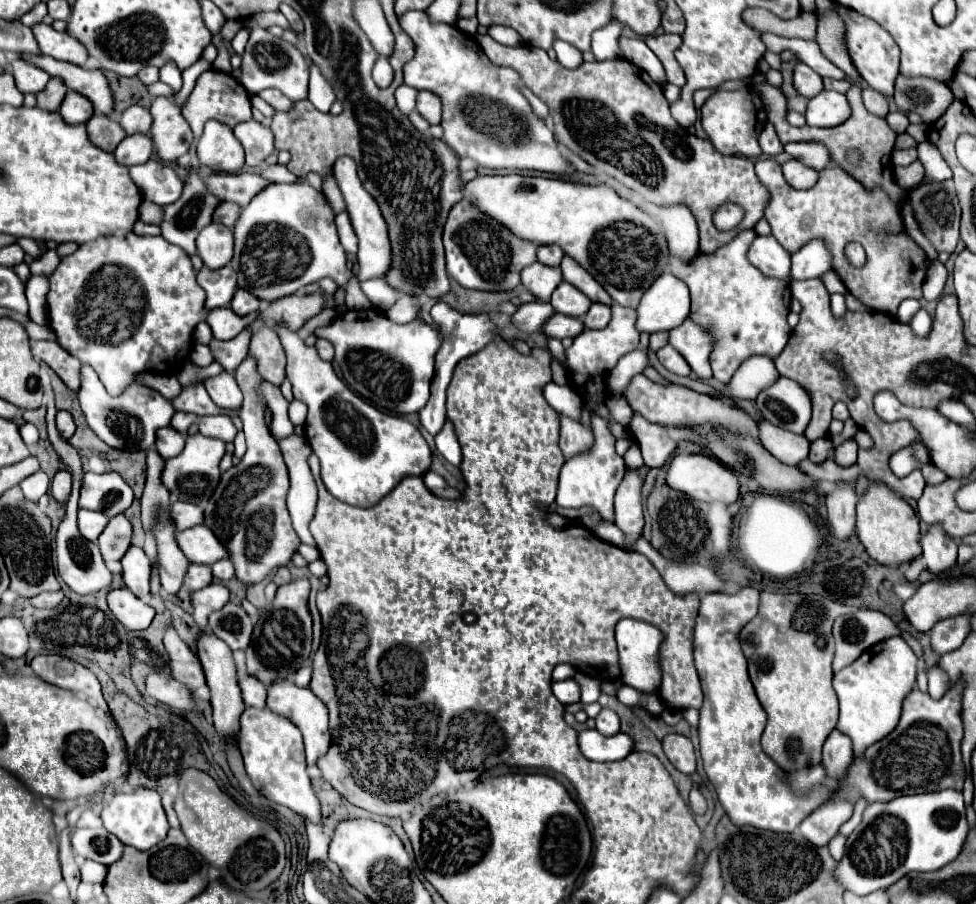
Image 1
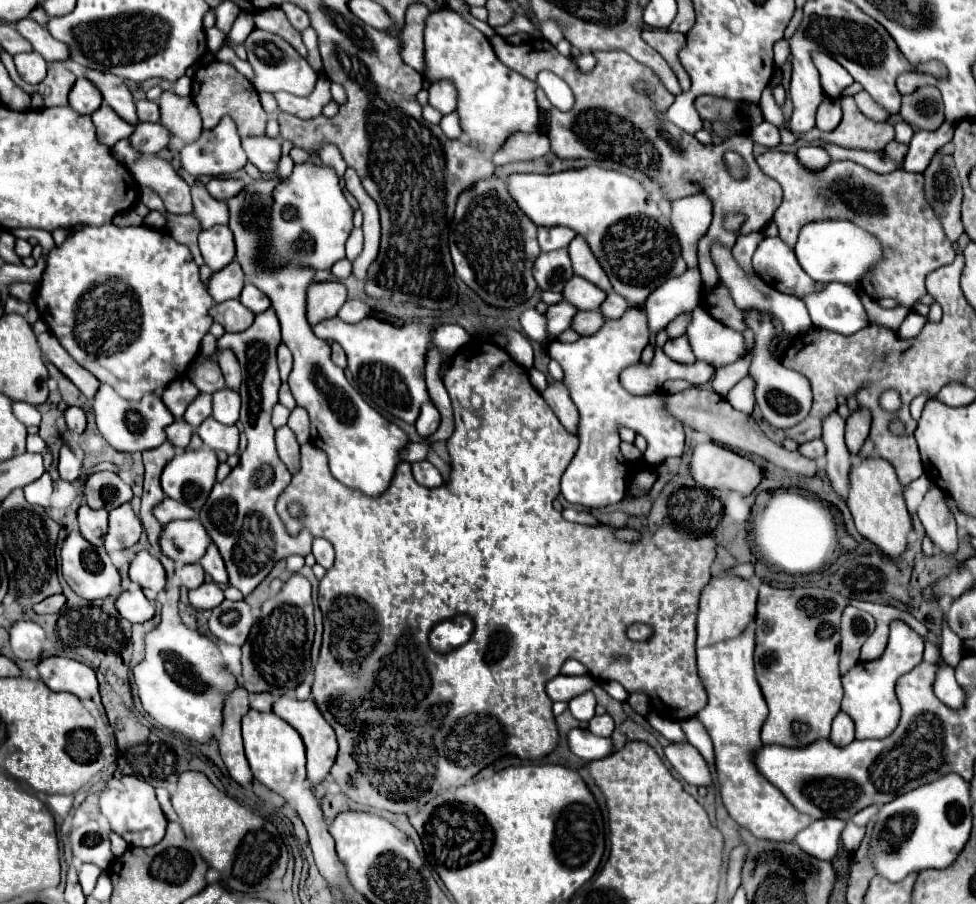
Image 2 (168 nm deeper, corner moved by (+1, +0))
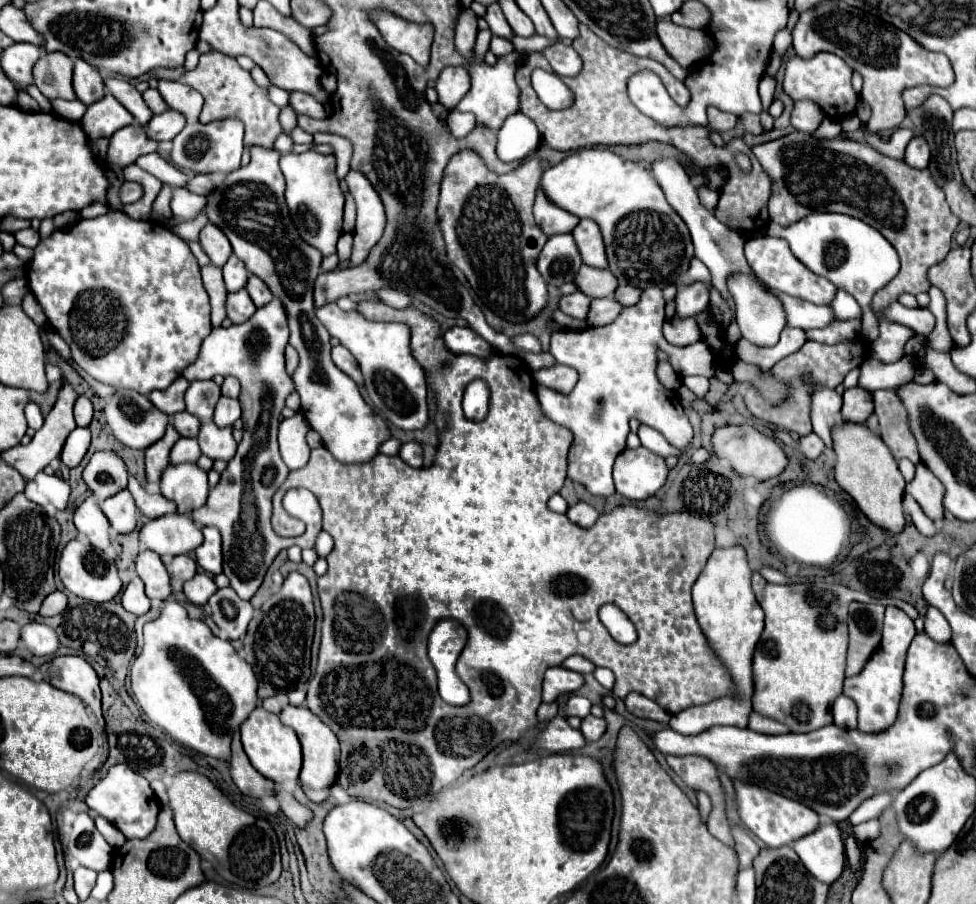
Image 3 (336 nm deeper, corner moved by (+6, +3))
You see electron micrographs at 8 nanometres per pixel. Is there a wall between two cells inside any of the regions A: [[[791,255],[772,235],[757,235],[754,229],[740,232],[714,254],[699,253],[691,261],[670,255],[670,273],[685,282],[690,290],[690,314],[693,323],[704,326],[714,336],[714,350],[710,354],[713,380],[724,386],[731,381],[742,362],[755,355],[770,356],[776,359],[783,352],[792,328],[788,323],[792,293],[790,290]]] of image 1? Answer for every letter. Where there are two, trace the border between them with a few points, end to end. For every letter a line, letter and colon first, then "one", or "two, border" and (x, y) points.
A: two, border (757, 236), (748, 247), (747, 258), (770, 277), (778, 277), (789, 281)

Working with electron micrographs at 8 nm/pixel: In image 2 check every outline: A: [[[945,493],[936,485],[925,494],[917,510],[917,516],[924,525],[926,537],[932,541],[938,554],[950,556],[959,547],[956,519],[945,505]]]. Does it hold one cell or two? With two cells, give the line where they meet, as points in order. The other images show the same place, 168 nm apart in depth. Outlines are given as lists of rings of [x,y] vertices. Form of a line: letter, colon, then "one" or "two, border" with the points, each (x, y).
A: one

